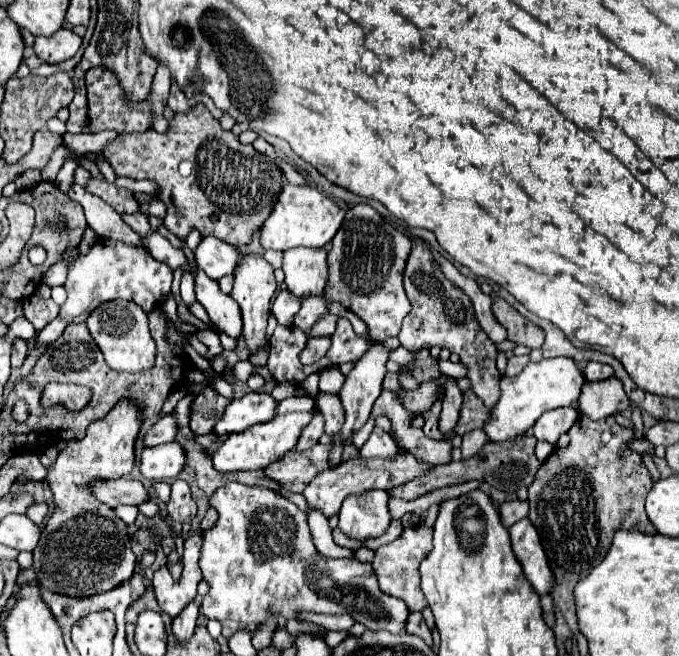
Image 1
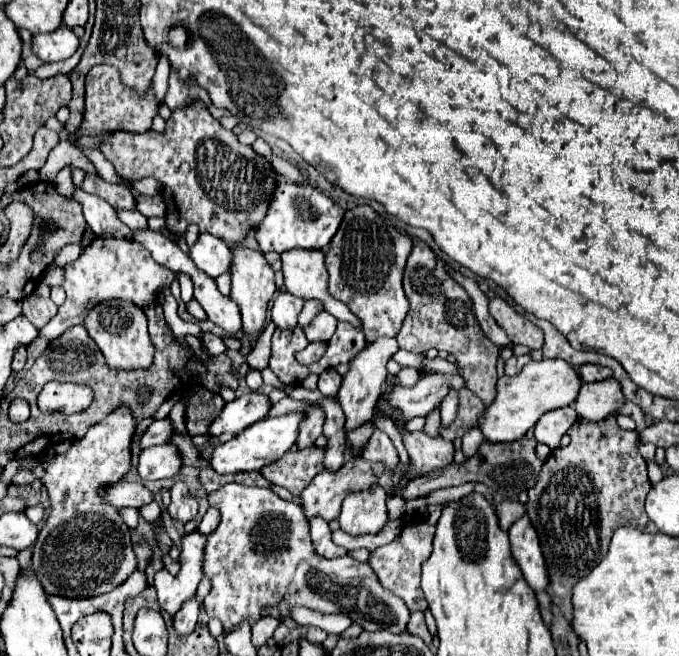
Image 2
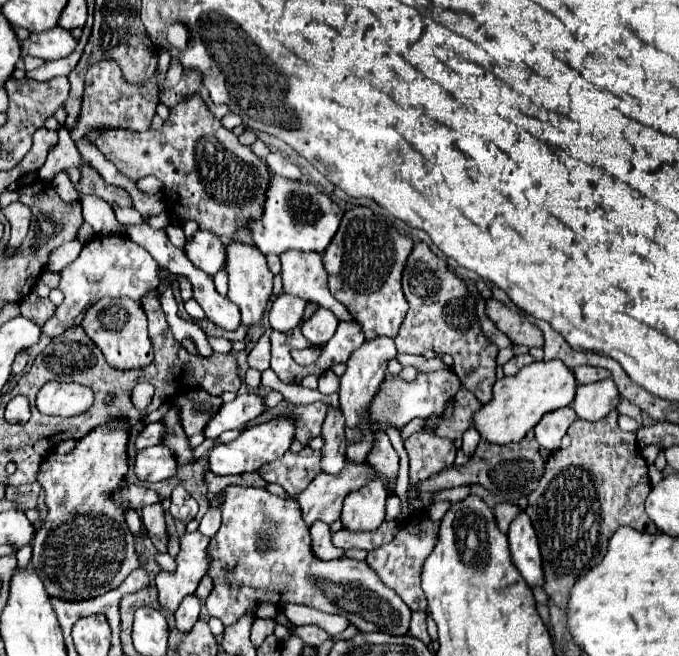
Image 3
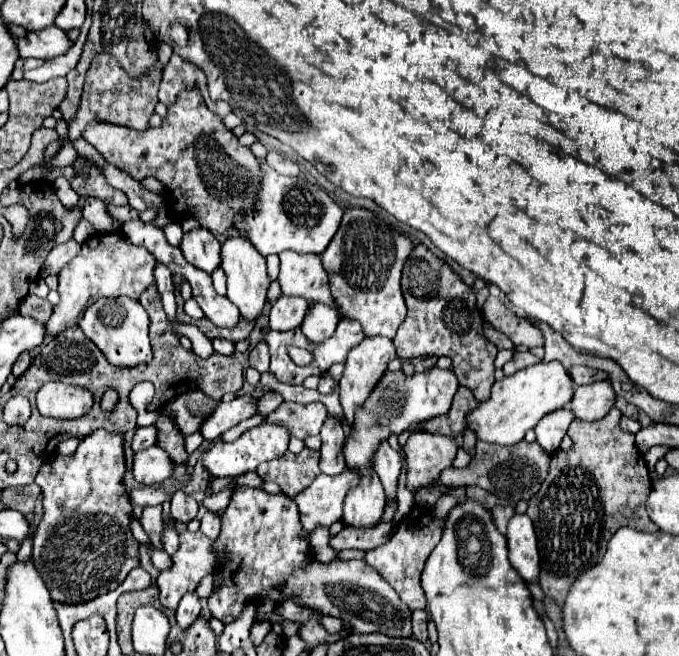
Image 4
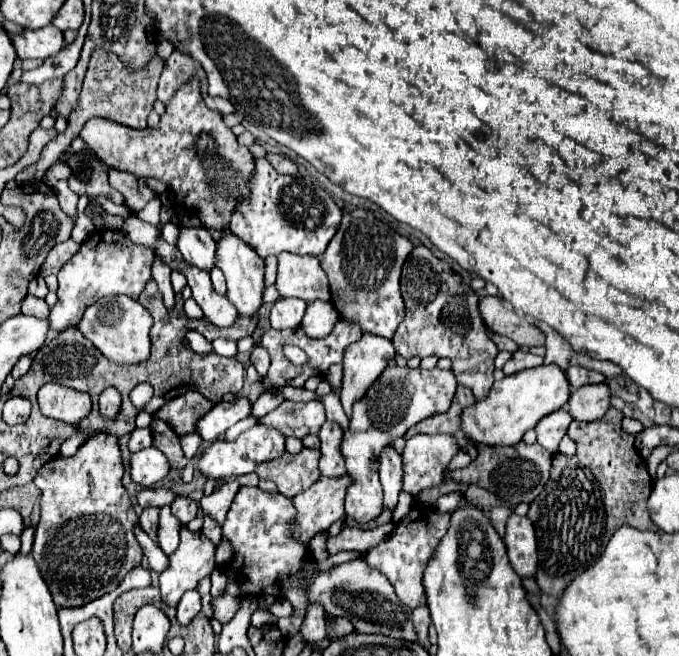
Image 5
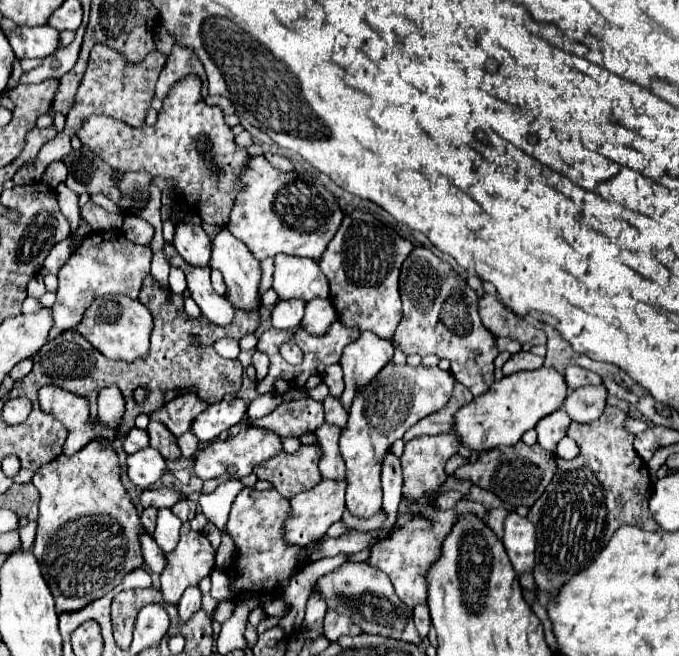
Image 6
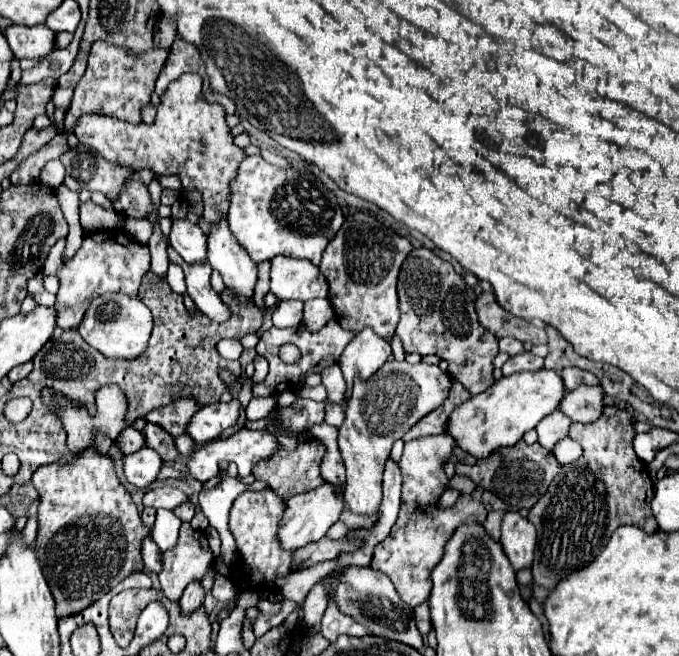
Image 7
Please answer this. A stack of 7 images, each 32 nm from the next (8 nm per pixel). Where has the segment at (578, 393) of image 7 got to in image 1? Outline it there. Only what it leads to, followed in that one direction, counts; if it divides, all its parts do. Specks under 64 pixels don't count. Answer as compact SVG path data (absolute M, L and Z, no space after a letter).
M606 378L600 382L586 382L576 402L576 410L590 420L600 420L610 414L618 414L628 406L628 396L620 380Z

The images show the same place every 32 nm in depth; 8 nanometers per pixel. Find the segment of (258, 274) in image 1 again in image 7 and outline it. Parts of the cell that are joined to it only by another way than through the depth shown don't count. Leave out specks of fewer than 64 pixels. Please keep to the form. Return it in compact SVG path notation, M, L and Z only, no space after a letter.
M222 216L220 220L210 224L208 232L208 262L214 270L218 270L226 282L226 286L234 288L242 300L252 298L256 284L256 262L248 260L248 254L242 252L240 244L232 236L228 228L228 220Z

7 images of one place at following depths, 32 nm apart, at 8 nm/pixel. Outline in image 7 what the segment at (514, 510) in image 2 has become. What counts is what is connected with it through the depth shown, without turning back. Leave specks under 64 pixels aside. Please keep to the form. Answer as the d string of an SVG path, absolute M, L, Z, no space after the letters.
M494 510L494 512L490 512L488 518L482 522L486 534L488 534L492 540L496 540L496 542L498 542L498 538L500 538L500 520L502 520L502 516L504 516L502 510Z

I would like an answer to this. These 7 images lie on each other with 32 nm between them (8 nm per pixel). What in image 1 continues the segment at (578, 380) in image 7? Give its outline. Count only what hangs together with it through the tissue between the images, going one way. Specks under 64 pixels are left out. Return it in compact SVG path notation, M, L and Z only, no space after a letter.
M588 362L588 364L584 366L582 372L584 372L584 378L586 378L588 382L594 382L594 380L606 380L606 378L614 376L614 372L612 372L610 366L606 366L606 364L594 364L594 362Z

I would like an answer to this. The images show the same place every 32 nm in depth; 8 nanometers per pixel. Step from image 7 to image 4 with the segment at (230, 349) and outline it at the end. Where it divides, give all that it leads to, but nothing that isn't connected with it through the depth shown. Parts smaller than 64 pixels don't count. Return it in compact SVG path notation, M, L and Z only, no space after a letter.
M216 338L216 340L212 340L212 344L214 344L214 350L216 350L218 354L224 354L224 356L232 356L232 354L234 354L234 342L232 342L232 340Z

